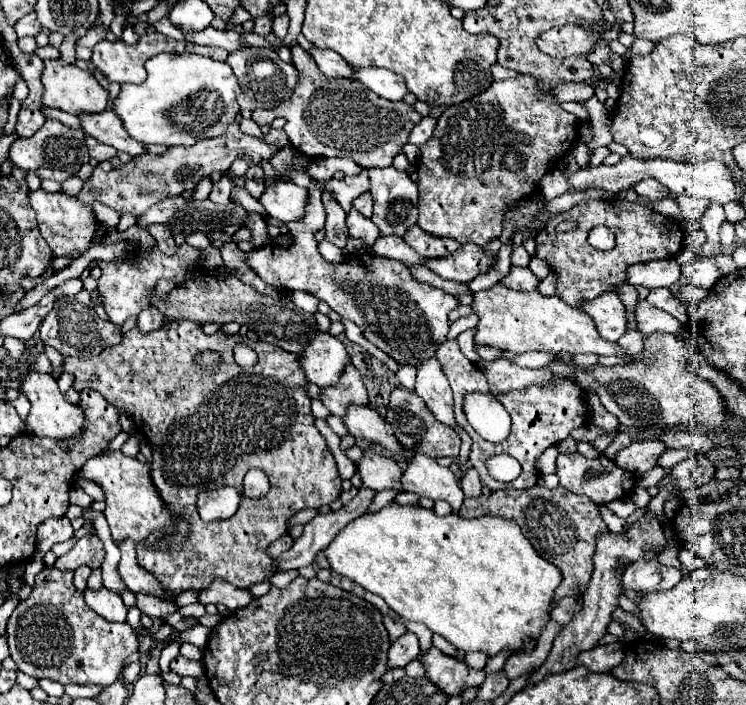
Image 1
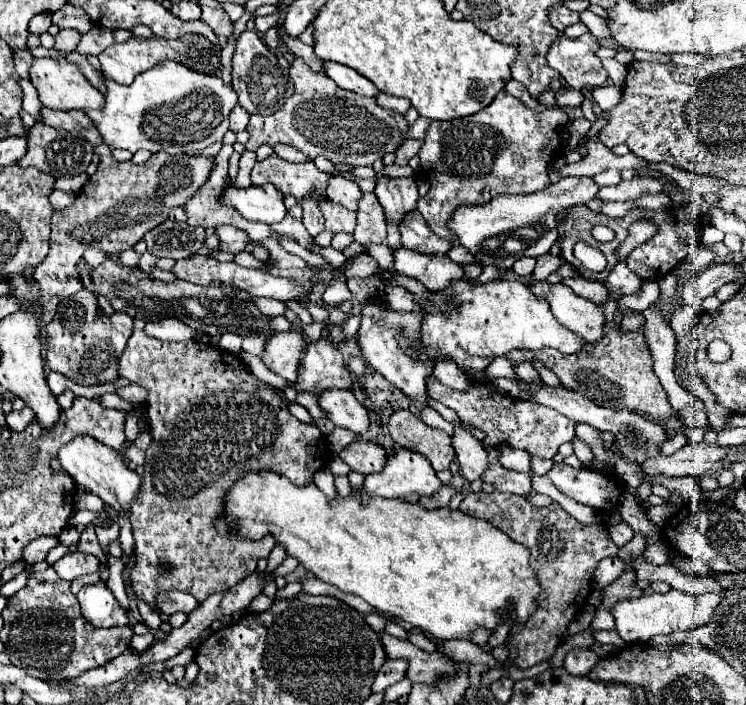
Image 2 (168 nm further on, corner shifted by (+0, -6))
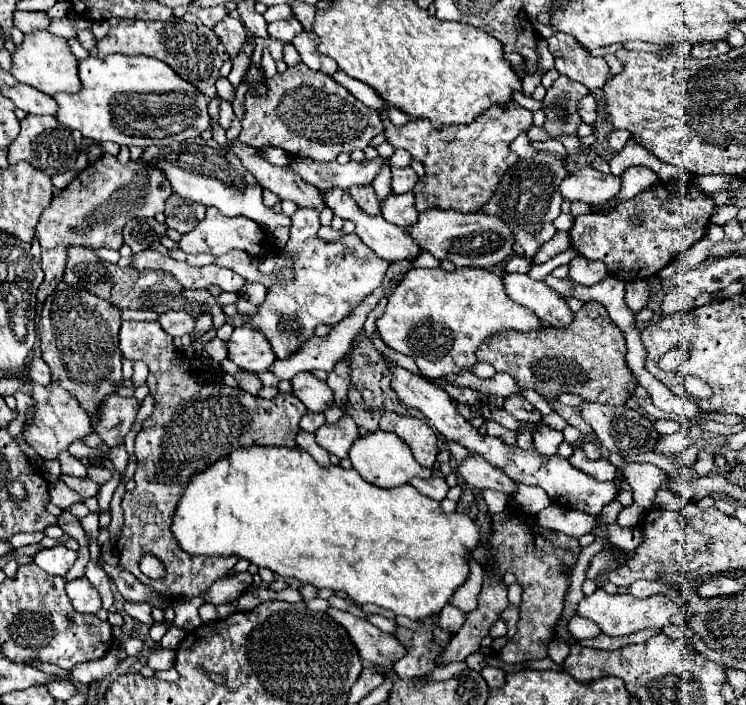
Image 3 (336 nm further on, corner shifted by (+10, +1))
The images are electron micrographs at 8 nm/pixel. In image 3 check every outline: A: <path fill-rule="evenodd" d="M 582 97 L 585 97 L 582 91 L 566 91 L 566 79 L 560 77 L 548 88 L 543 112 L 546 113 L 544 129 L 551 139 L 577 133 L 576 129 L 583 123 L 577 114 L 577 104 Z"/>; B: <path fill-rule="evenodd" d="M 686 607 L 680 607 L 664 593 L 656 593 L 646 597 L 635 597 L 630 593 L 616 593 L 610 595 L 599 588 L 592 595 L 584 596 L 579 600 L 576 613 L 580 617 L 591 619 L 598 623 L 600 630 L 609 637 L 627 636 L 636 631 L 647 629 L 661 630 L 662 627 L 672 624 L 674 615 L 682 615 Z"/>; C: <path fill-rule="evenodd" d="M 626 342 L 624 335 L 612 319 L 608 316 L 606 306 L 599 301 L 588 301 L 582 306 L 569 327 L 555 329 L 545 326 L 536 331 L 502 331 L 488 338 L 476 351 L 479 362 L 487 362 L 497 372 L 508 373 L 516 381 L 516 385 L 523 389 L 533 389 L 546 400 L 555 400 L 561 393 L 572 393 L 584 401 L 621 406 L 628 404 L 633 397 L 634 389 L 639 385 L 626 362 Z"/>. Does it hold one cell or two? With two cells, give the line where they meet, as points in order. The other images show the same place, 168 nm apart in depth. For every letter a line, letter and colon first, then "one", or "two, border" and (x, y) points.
A: one
B: one
C: one

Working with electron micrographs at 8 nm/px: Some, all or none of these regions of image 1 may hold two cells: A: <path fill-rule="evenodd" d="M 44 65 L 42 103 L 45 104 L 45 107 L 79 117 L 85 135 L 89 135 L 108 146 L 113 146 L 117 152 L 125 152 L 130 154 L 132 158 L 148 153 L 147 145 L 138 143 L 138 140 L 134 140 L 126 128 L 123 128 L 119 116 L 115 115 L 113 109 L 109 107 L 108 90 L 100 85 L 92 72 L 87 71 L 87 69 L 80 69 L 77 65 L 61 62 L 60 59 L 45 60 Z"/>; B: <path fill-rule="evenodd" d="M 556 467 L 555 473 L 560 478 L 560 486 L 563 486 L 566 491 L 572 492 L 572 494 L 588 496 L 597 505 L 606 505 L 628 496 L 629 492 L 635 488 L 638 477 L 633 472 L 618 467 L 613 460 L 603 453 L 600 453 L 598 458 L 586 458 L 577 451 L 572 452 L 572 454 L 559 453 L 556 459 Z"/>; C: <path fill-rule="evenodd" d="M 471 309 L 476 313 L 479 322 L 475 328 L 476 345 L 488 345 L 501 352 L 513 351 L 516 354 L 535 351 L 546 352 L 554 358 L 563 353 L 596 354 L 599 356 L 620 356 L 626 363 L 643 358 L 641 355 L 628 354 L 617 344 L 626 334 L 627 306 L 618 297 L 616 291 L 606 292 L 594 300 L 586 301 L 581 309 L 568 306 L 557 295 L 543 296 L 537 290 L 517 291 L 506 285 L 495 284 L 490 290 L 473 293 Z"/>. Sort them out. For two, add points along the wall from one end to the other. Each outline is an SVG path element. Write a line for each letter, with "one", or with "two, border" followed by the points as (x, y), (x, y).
A: two, border (108, 107), (98, 113), (84, 112), (78, 116)
B: one
C: two, border (580, 310), (593, 322), (597, 332), (604, 339), (616, 342)

